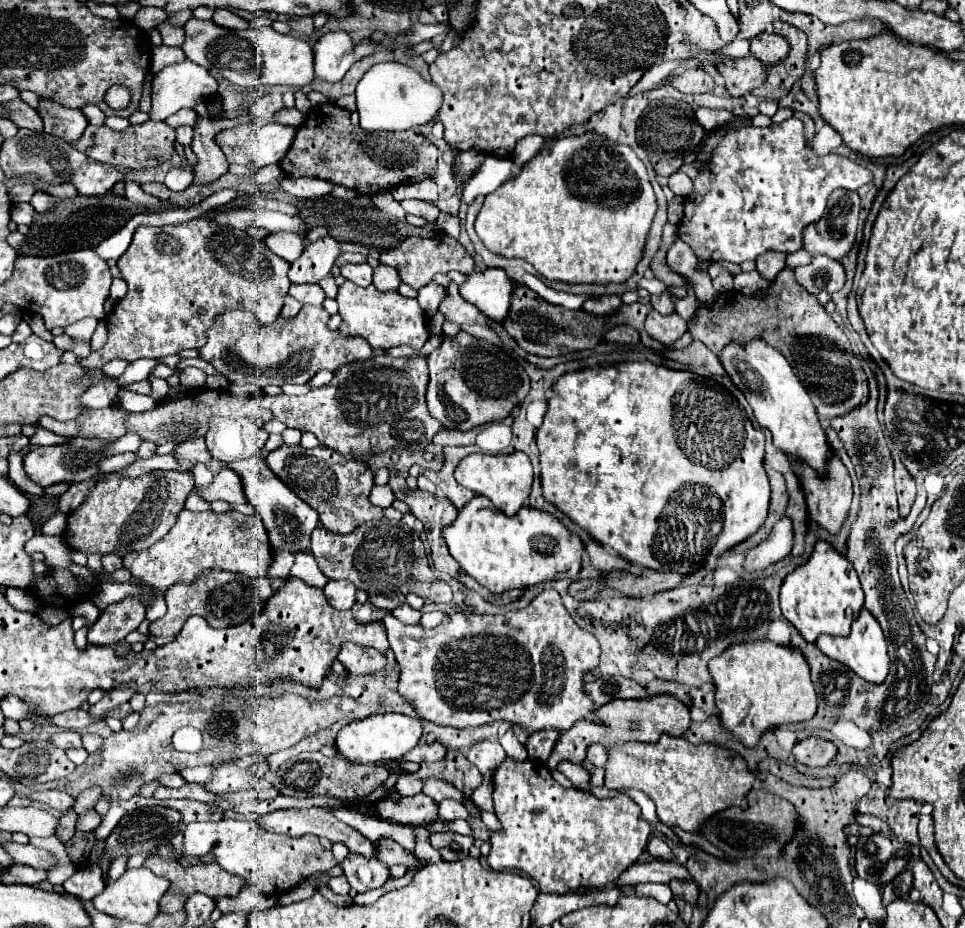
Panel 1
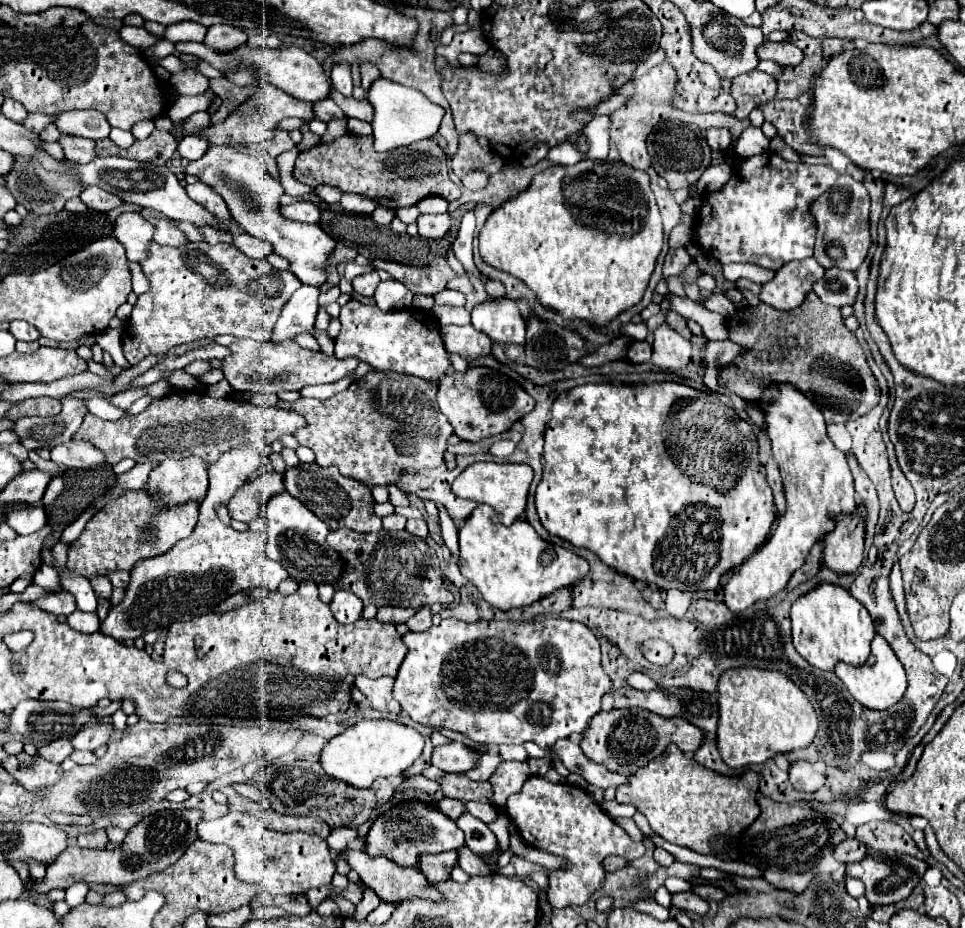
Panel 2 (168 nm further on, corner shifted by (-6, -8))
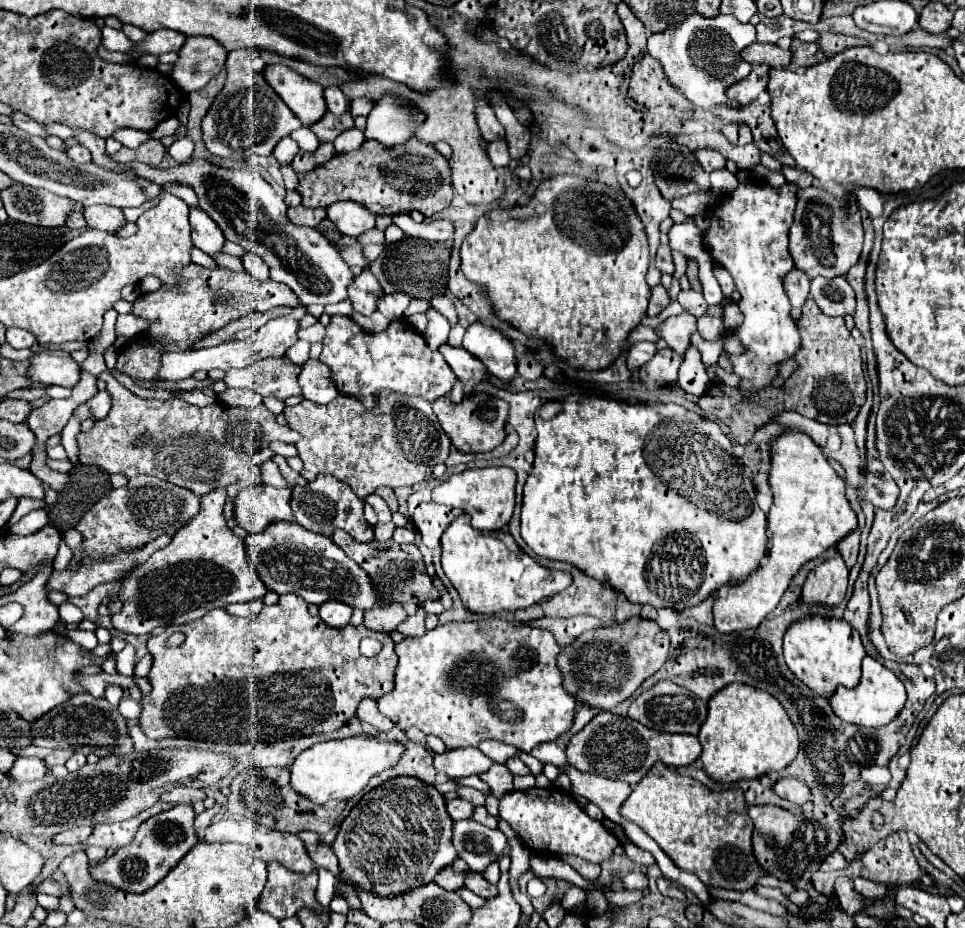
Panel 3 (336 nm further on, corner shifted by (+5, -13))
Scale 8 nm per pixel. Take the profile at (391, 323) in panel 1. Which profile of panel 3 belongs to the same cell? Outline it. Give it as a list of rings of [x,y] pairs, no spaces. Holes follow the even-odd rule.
[[[333,316],[323,340],[323,352],[319,358],[331,368],[331,380],[341,394],[357,398],[365,408],[373,408],[377,396],[385,390],[401,392],[407,396],[419,396],[429,402],[447,396],[453,388],[455,374],[439,350],[431,350],[421,334],[417,334],[405,322],[391,322],[385,332],[371,334],[357,322],[345,316]]]

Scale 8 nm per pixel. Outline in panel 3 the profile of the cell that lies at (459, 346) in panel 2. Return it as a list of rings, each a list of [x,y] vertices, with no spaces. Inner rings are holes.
[[[443,344],[439,348],[439,352],[445,356],[447,364],[455,372],[455,376],[461,380],[465,394],[471,394],[475,384],[479,384],[479,382],[483,382],[487,378],[483,362],[481,360],[477,362],[477,358],[473,358],[473,354],[465,352],[463,348],[451,348],[451,346]]]

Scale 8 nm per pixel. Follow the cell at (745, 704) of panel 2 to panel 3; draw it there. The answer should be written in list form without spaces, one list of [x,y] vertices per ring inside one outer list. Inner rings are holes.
[[[729,684],[707,706],[709,714],[701,724],[699,742],[703,746],[703,770],[711,780],[729,784],[745,778],[761,778],[771,770],[787,768],[795,760],[799,752],[797,730],[773,696],[747,684]]]

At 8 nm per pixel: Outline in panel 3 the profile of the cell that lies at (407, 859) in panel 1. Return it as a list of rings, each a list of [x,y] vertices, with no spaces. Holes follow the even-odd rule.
[[[457,858],[451,866],[443,868],[437,878],[435,878],[435,884],[439,884],[441,888],[445,890],[459,890],[465,886],[463,878],[465,874],[469,874],[469,866],[465,866],[465,862],[461,858]]]

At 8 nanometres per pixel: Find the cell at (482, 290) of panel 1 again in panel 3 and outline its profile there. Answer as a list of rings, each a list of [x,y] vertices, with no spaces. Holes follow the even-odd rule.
[[[475,322],[465,330],[463,348],[479,358],[487,372],[501,382],[511,382],[517,376],[517,360],[513,344],[493,326]]]

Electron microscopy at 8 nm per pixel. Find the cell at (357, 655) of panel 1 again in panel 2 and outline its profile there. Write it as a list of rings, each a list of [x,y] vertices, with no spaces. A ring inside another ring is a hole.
[[[356,677],[354,683],[368,697],[374,709],[388,711],[388,713],[400,713],[400,705],[396,705],[392,697],[392,685],[394,685],[392,677],[378,677],[378,679]]]

